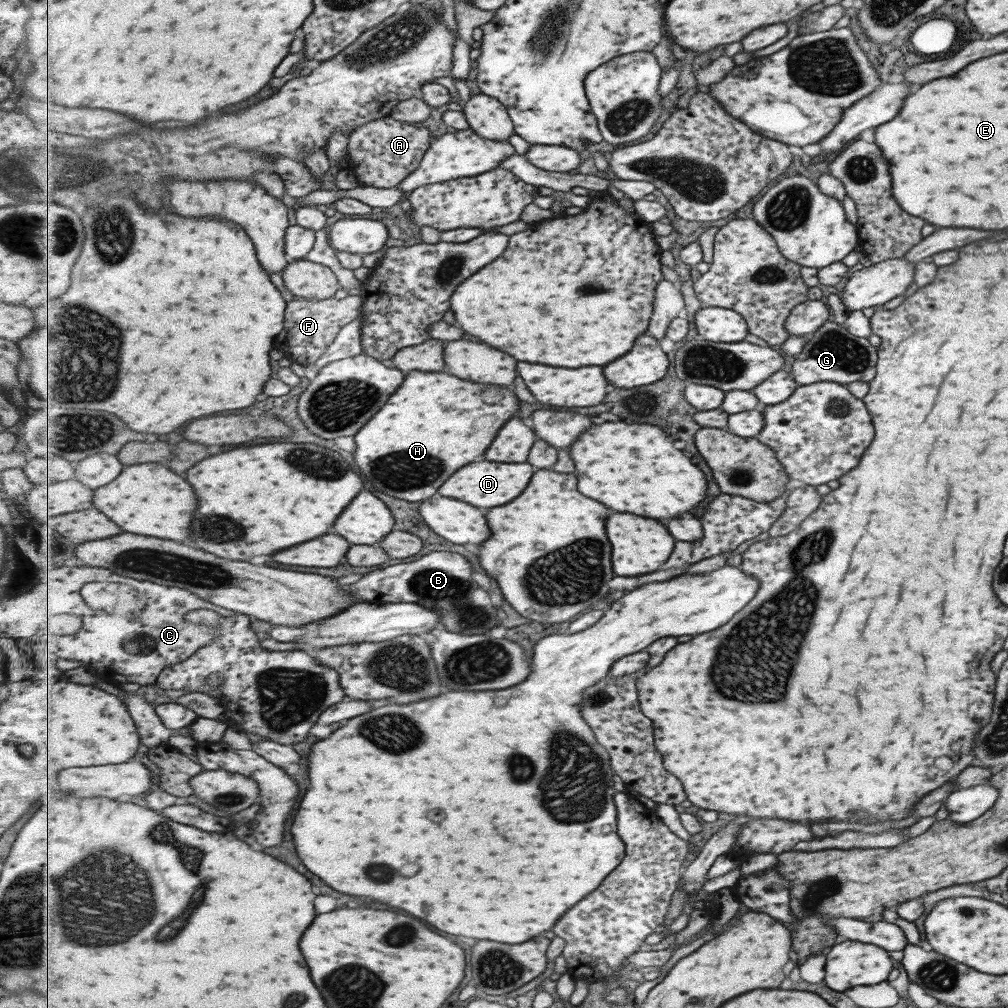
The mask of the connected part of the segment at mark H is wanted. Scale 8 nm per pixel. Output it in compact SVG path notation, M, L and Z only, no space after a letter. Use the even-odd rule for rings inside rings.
M447 370L408 371L405 382L401 384L401 392L392 396L393 400L389 400L389 406L381 408L381 412L354 436L354 460L361 473L367 476L367 480L377 490L409 502L423 502L435 496L445 480L449 480L463 466L483 456L497 438L499 430L521 408L517 394L507 386L463 380Z

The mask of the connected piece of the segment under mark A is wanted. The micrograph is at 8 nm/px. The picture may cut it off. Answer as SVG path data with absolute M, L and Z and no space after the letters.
M391 117L373 120L369 124L359 126L349 134L347 153L350 155L349 169L357 174L362 186L375 188L393 188L415 172L434 142L431 130L413 126Z

